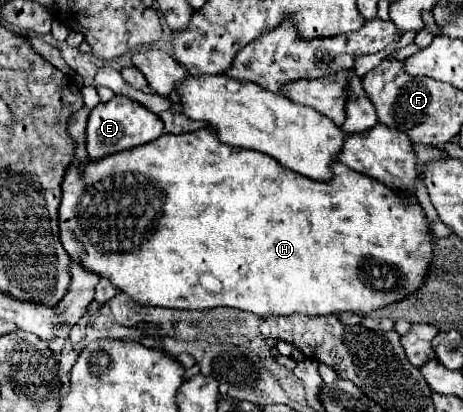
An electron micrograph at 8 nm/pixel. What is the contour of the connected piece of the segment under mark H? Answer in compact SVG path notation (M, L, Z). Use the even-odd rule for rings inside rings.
M200 128L196 132L172 136L162 134L158 140L106 156L98 162L86 164L84 170L78 166L70 166L66 178L62 182L62 204L60 204L60 240L70 258L82 258L82 264L96 274L110 278L114 286L122 292L128 292L134 302L142 306L164 306L164 308L184 308L184 310L206 310L216 306L230 306L238 310L246 310L258 316L290 316L290 314L306 314L306 316L328 316L328 314L342 314L342 312L356 312L366 314L380 308L386 308L394 302L400 302L412 294L416 294L422 284L426 282L426 272L434 258L434 236L418 198L400 194L386 184L350 170L340 162L332 162L332 178L328 182L310 180L298 172L284 168L276 158L246 150L246 148L232 148L220 144L214 130ZM200 274L214 274L224 290L220 294L210 292L200 286Z

